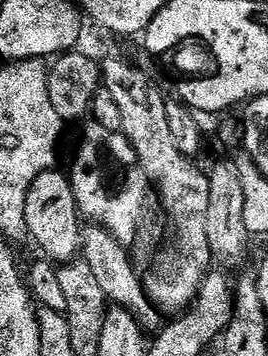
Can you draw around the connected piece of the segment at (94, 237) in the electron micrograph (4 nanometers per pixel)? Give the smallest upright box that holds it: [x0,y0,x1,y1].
[80,225,163,332]

